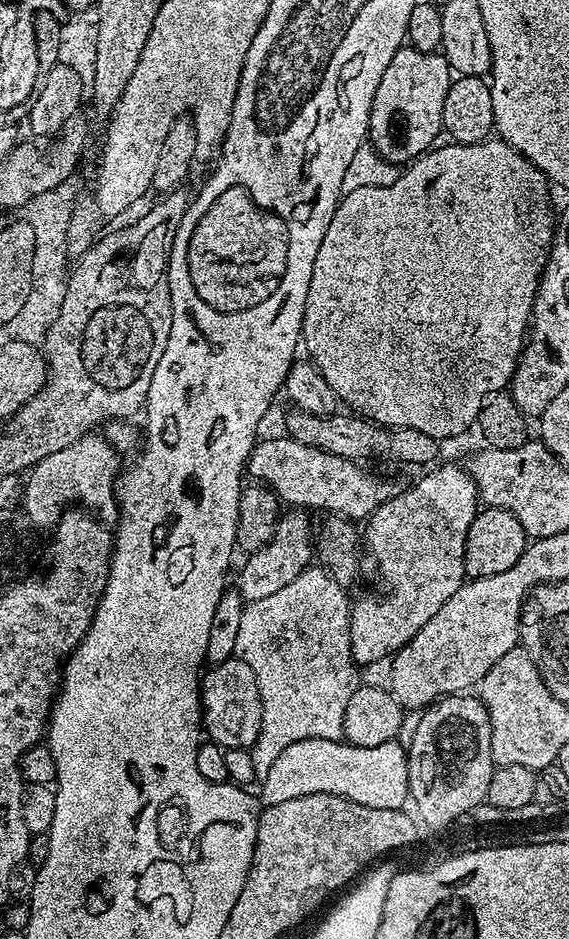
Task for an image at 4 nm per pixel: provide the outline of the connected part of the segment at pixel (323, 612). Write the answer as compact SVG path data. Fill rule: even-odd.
M309 566L298 574L294 582L282 586L282 590L267 598L245 603L242 622L238 625L235 659L246 662L246 666L254 670L262 702L260 733L250 749L257 777L267 777L278 754L282 754L282 750L286 750L286 746L292 742L306 738L340 740L343 737L346 702L350 702L358 687L358 665L352 657L350 646L350 599L347 594L346 588L336 582L324 568Z

